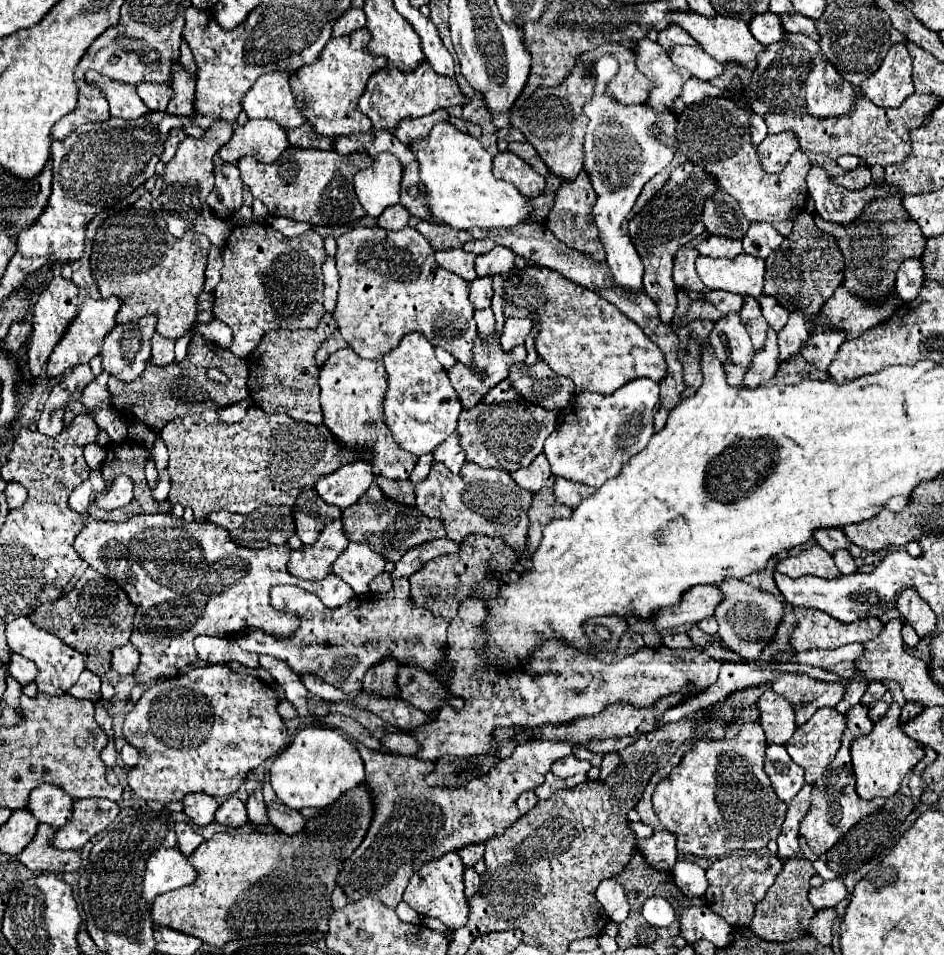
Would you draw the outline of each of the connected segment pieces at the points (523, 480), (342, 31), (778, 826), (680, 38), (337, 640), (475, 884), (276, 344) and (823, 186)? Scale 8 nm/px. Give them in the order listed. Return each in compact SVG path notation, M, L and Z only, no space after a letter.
M540 453L528 467L512 473L512 479L520 487L524 487L524 489L528 489L532 493L536 493L542 487L554 487L554 475L552 475L550 463L548 463L544 453Z
M350 7L350 11L346 11L338 21L336 21L336 27L334 27L334 37L340 37L340 35L348 35L356 29L362 29L366 25L366 15L362 9L356 9L356 7Z
M742 719L724 727L712 727L700 739L694 741L692 749L684 755L680 765L674 767L672 773L656 787L656 793L652 797L654 811L660 823L676 835L677 851L696 857L720 857L738 849L764 849L770 841L774 841L780 835L788 805L782 799L778 799L768 775L764 773L764 749L766 739L760 723Z
M676 25L660 31L660 33L658 33L658 43L660 43L666 51L670 51L670 49L676 47L676 45L698 45L682 27L676 27Z
M408 579L394 585L390 593L356 595L346 605L328 609L312 593L292 585L276 585L270 591L270 604L276 610L292 612L300 617L300 627L290 637L276 637L260 629L236 635L236 643L256 655L272 655L284 661L298 677L316 675L324 683L354 695L362 689L362 679L370 667L386 659L396 659L398 665L410 665L434 673L446 657L446 627L448 621L432 615L430 609L418 607L410 597Z
M470 867L470 869L466 869L466 873L464 873L464 885L466 885L466 889L464 889L464 895L466 895L466 899L470 901L472 899L472 895L478 891L478 887L480 887L480 875Z
M330 313L324 315L316 331L270 331L264 335L260 345L252 355L248 355L246 363L250 369L248 387L250 399L264 413L284 413L296 421L306 421L312 425L322 423L322 411L318 401L318 373L314 353L320 343L338 329L334 317Z
M812 167L810 177L806 181L808 181L810 197L816 201L816 213L824 221L832 221L840 225L848 225L856 221L862 215L864 207L880 199L882 195L886 197L886 195L900 193L900 189L896 189L894 185L888 185L886 181L872 183L862 191L848 191L840 185L834 185L830 181L828 171L820 167Z

